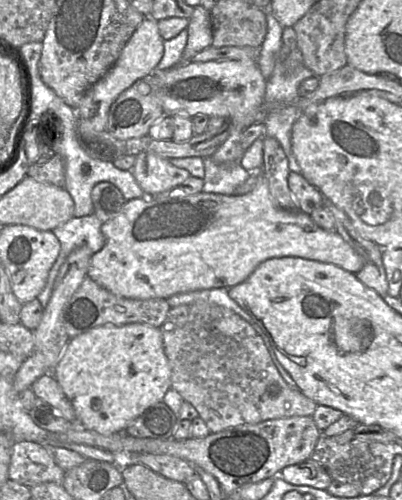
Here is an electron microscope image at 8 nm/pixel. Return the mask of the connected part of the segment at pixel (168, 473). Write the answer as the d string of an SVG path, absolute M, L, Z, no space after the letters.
M113 453L116 456L116 465L120 468L131 464L142 464L161 476L183 482L190 480L198 473L189 462L166 454L148 453Z

